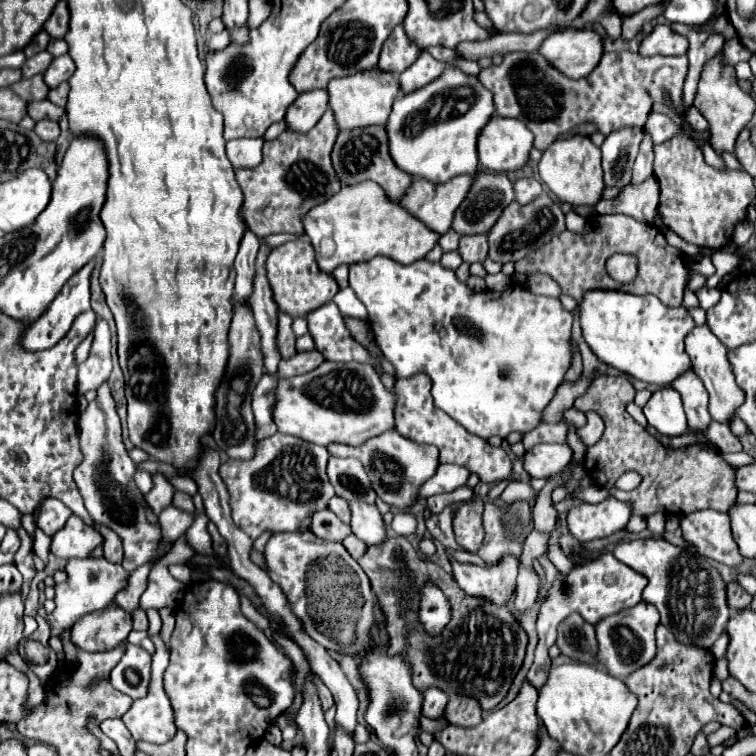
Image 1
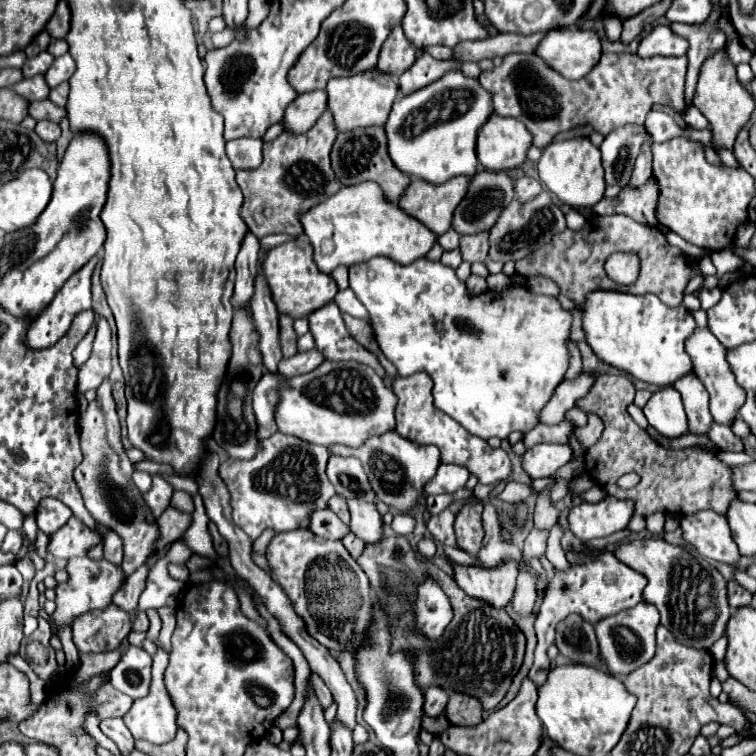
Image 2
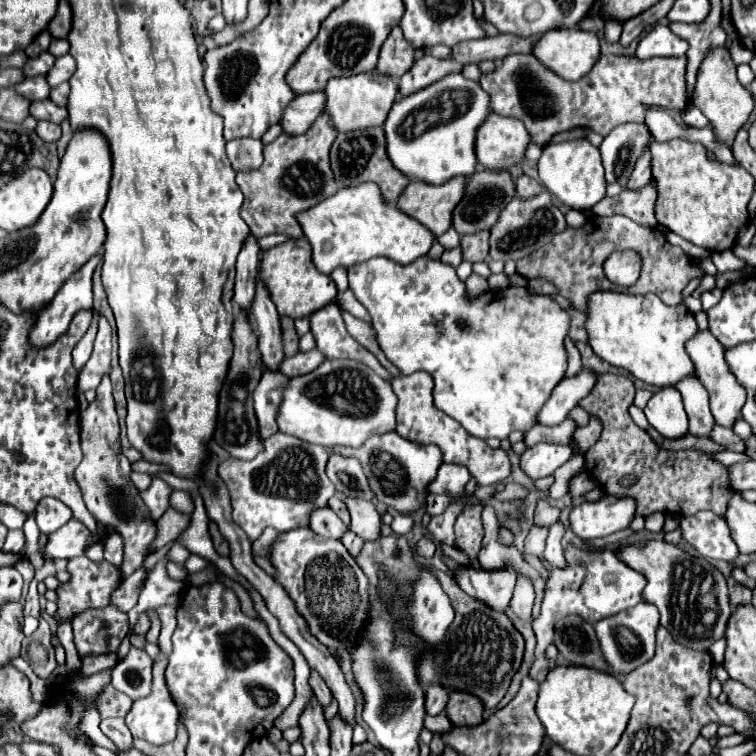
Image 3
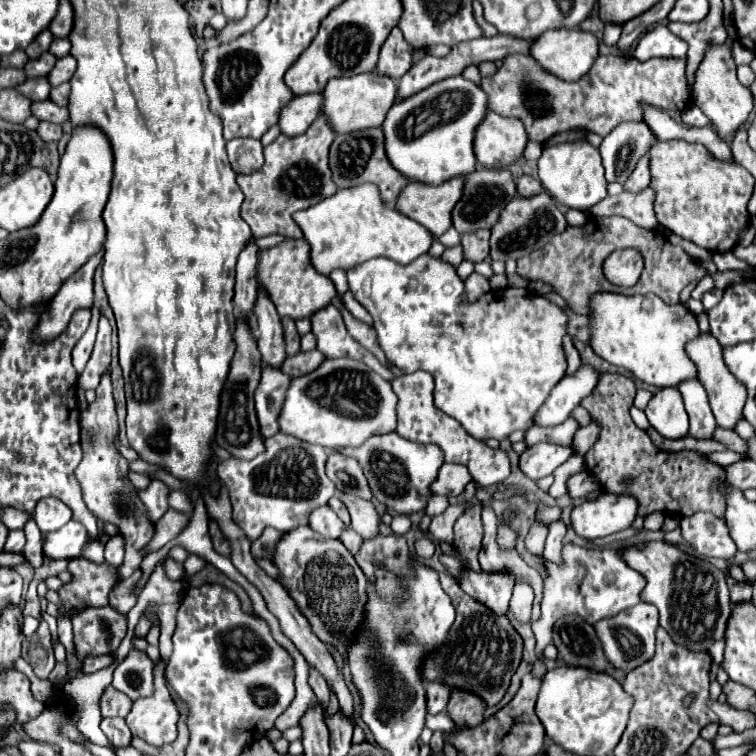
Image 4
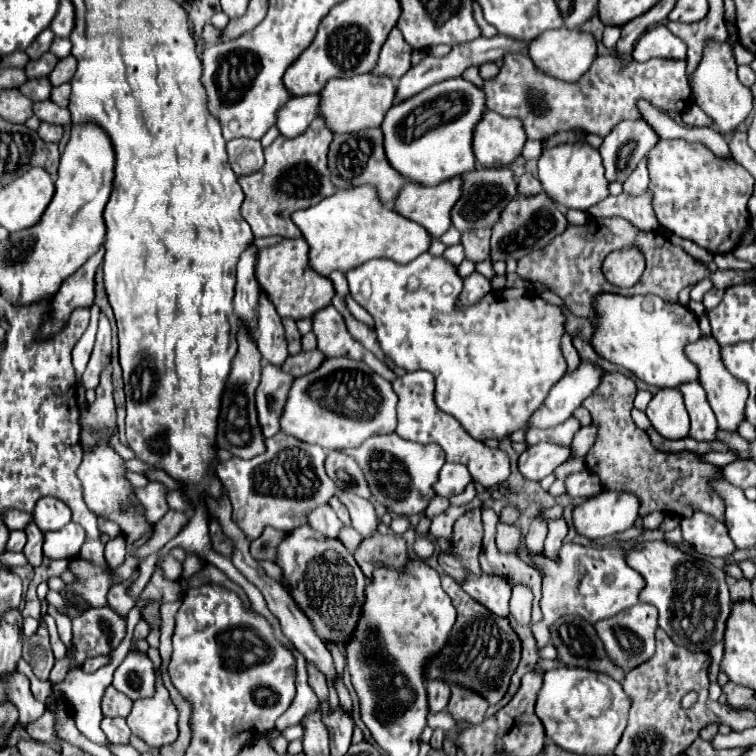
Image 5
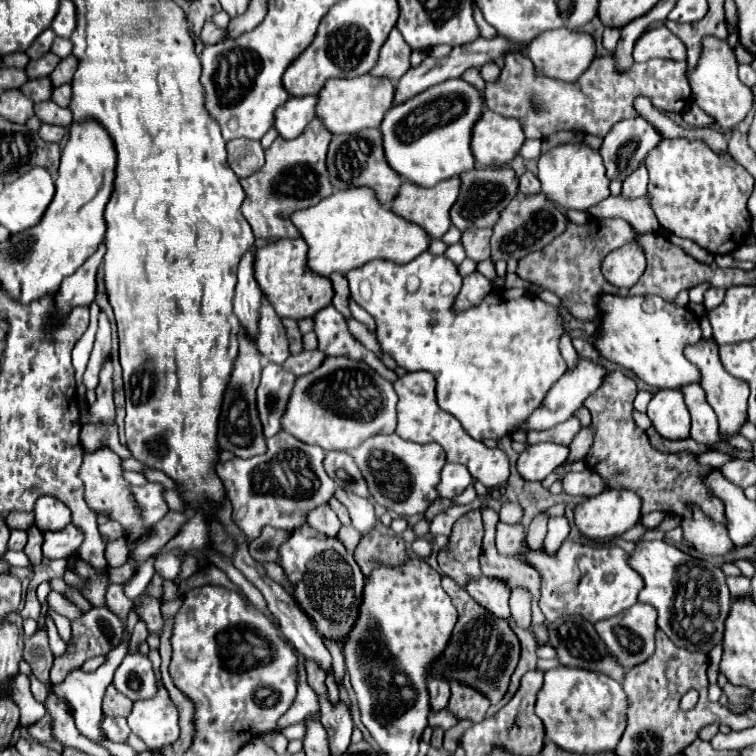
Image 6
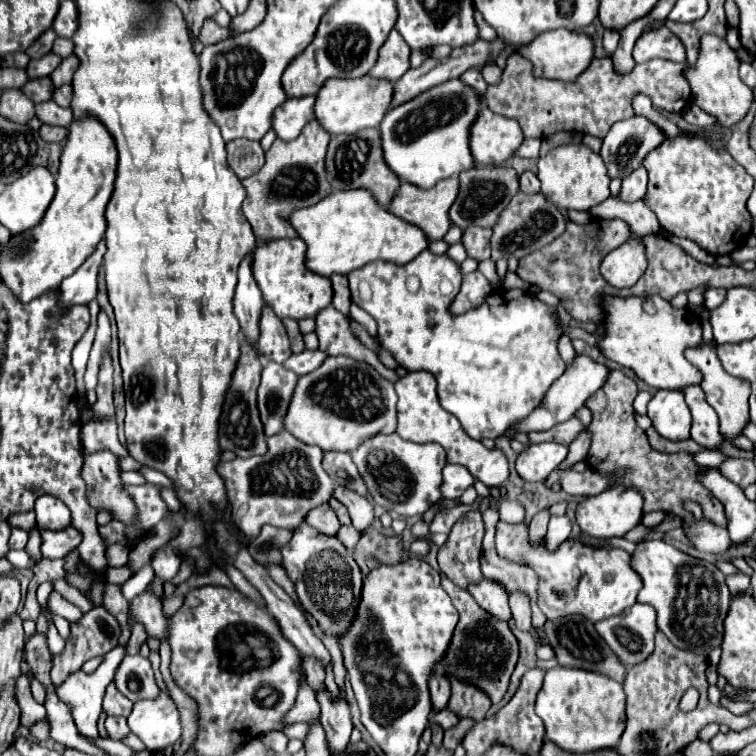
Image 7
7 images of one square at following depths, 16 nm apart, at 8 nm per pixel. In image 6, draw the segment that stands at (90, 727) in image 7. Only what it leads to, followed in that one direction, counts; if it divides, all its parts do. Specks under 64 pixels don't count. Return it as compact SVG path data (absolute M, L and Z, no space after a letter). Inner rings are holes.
M131 610L127 618L127 630L129 632L127 639L120 643L120 646L116 646L112 652L108 652L106 662L104 662L96 672L86 674L86 672L82 672L82 670L76 670L76 672L72 672L72 674L62 682L62 684L54 686L56 696L58 696L62 702L66 702L66 704L70 706L72 716L74 716L74 720L76 720L76 728L80 730L80 734L84 734L86 738L90 738L90 740L94 740L94 742L104 740L104 736L102 736L102 732L100 732L100 728L98 728L98 722L100 722L100 716L102 716L102 696L104 696L106 686L112 682L114 670L120 666L122 658L124 658L128 653L130 636L132 635L132 630L137 623L137 614L134 610Z

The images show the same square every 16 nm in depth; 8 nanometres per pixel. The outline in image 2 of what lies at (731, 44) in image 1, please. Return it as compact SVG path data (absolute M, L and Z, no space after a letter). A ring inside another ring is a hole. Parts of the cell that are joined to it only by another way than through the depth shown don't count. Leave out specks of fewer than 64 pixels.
M734 38L732 42L726 44L726 52L728 52L728 58L734 62L734 64L740 64L740 62L750 62L750 58L754 56L752 52L748 52L748 48L744 48L740 44L738 38Z

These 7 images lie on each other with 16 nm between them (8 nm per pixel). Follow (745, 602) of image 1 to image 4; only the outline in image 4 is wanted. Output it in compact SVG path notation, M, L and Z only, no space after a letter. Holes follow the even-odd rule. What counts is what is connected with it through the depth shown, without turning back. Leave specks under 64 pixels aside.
M728 576L726 582L728 582L728 588L730 588L730 600L732 600L732 604L750 600L752 588L750 588L748 582L744 582L744 580L734 580L732 576Z

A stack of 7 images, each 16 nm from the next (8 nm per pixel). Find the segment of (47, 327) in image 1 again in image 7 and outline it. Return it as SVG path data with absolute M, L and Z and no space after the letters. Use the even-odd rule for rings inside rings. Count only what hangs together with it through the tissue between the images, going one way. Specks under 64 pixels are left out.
M104 240L86 258L86 262L60 284L60 304L88 304L98 294L98 270L102 266L102 256L106 252Z

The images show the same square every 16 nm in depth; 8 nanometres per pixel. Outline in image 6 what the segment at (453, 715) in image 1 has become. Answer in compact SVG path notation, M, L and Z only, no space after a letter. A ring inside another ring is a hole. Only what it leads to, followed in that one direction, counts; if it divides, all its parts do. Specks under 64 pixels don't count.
M458 680L452 682L452 696L448 702L448 710L454 712L458 720L468 718L472 722L480 722L484 720L488 708L490 708L490 700L482 692L466 684L460 684Z

